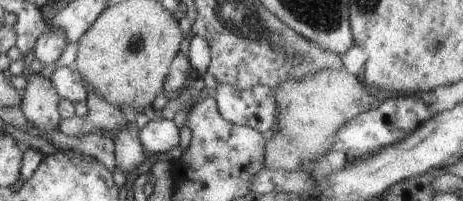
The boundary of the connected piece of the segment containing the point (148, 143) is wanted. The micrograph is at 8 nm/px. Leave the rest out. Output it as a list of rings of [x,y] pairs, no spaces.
[[[148,121],[143,128],[139,128],[138,138],[148,154],[166,152],[178,144],[184,144],[186,134],[174,124],[174,121]]]

